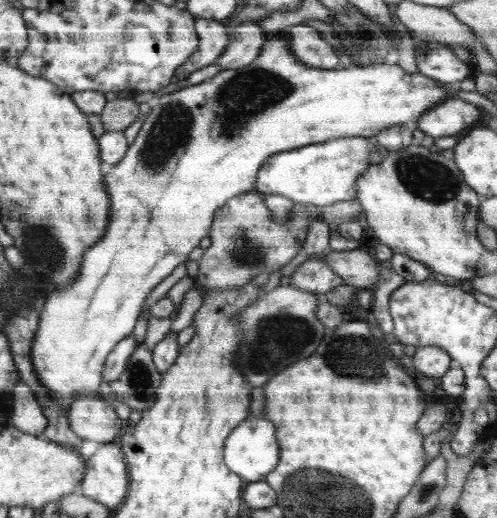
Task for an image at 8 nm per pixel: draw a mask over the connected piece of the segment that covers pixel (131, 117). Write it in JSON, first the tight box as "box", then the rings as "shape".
{"box":[99,95,140,131],"shape":[[[131,95],[127,99],[108,101],[99,115],[105,131],[124,131],[140,114],[139,104]]]}

